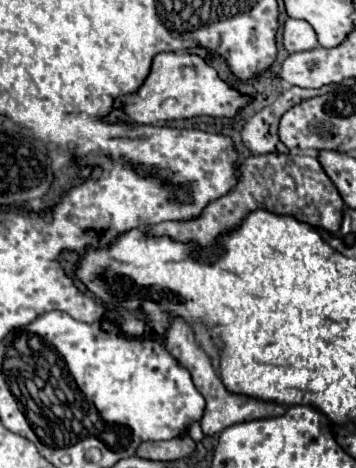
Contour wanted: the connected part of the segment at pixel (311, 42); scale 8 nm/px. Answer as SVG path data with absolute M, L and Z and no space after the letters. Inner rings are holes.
M288 18L282 32L282 44L288 52L304 52L304 50L316 48L318 40L316 40L314 28L308 22Z

